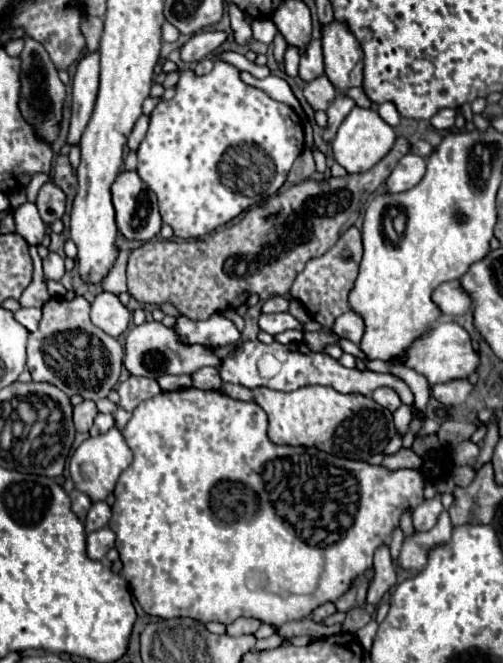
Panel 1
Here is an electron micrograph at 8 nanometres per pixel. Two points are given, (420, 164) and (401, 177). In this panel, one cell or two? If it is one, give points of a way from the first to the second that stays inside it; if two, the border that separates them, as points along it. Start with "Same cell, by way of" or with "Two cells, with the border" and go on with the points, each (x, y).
Same cell, by way of (412, 176)

